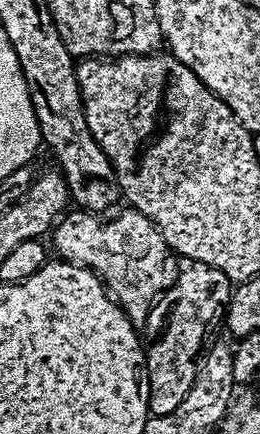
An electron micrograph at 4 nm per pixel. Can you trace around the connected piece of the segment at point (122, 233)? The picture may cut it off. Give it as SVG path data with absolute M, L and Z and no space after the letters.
M79 208L65 213L50 231L55 257L93 270L108 290L114 288L118 292L116 303L124 309L133 326L143 328L152 314L152 305L158 302L154 297L156 288L169 285L170 251L160 230L142 212L124 208L117 218L107 218Z

